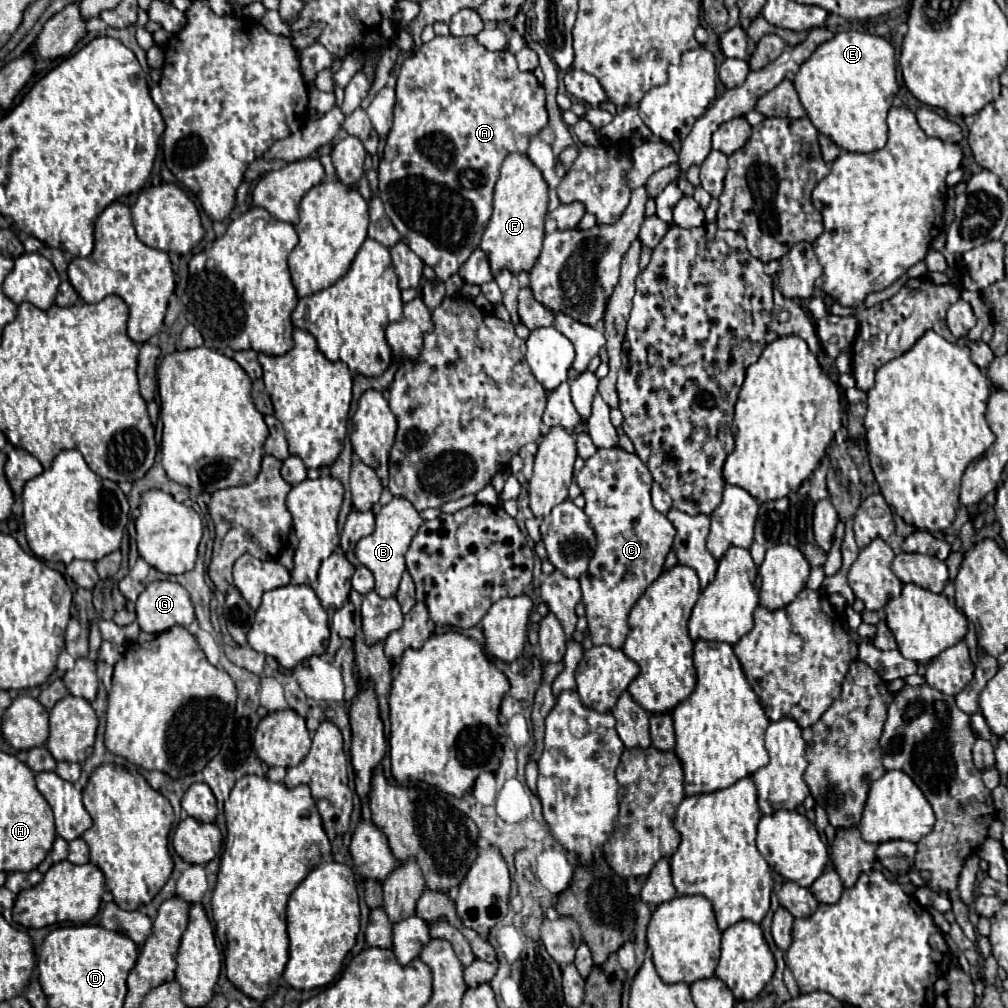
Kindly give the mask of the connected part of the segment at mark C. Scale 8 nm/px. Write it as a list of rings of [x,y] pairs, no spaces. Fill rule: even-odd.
[[[618,446],[598,450],[592,458],[586,460],[584,468],[576,474],[576,482],[586,500],[584,514],[590,518],[590,528],[594,530],[594,536],[596,536],[596,550],[590,558],[590,566],[586,574],[578,578],[582,588],[582,602],[586,606],[590,640],[596,646],[608,644],[612,648],[622,648],[630,632],[628,614],[636,604],[636,600],[644,594],[644,590],[660,576],[664,568],[664,558],[674,542],[676,530],[670,524],[670,520],[652,506],[652,500],[650,500],[652,474],[636,454],[630,454]]]

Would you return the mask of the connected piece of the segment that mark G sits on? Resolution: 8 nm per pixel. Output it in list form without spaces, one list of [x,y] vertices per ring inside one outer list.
[[[150,582],[136,600],[138,624],[148,634],[160,634],[180,624],[188,626],[194,616],[190,594],[178,582]]]

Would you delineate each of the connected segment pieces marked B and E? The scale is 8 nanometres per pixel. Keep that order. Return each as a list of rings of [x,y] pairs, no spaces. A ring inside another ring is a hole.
[[[392,498],[378,512],[376,530],[370,536],[358,540],[358,546],[354,546],[354,554],[356,554],[358,562],[362,566],[366,566],[374,574],[374,580],[376,580],[376,588],[374,590],[382,598],[390,598],[390,596],[396,594],[398,584],[400,584],[400,576],[406,570],[404,554],[406,554],[406,550],[408,550],[408,546],[410,546],[410,542],[412,542],[412,538],[418,532],[422,522],[424,520],[420,518],[418,510],[406,498]]]
[[[848,30],[820,44],[800,66],[794,86],[818,132],[850,152],[874,152],[886,146],[886,114],[898,92],[896,54],[880,36]]]

